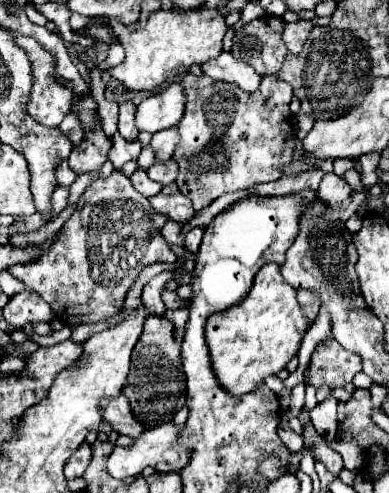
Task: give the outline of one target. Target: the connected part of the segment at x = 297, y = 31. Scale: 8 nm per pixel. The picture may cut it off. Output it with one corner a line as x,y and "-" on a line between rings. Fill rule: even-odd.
314,18
314,20
298,20
298,22
292,22
292,24
286,24
286,30
282,34
282,40
286,44
286,48
292,52
292,54
300,54
302,52
302,46
310,34
310,30
314,26
326,26
326,20
322,18

